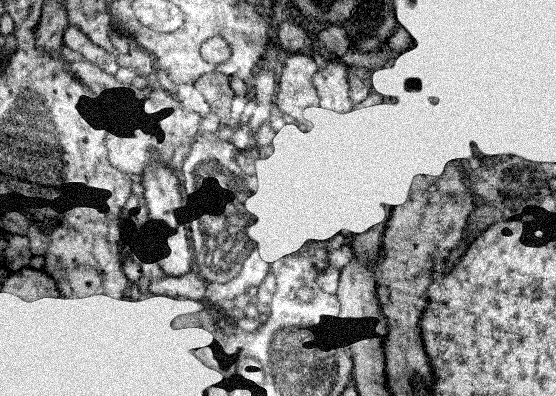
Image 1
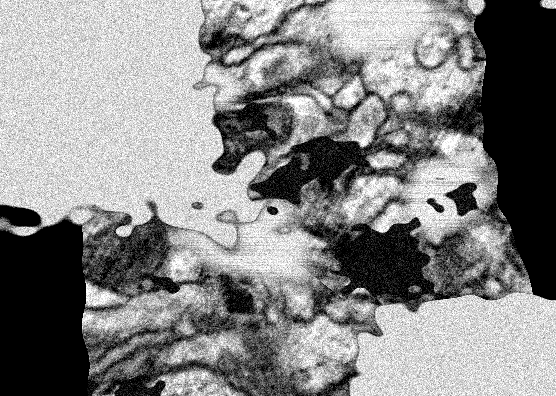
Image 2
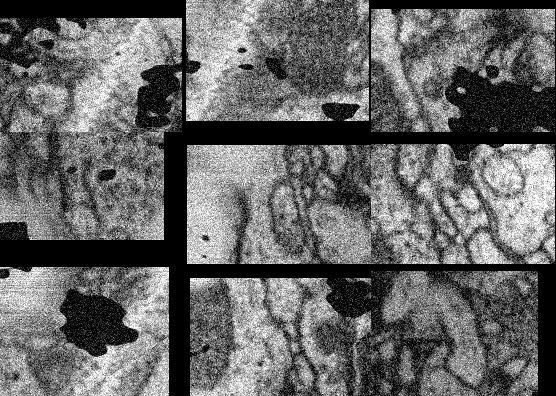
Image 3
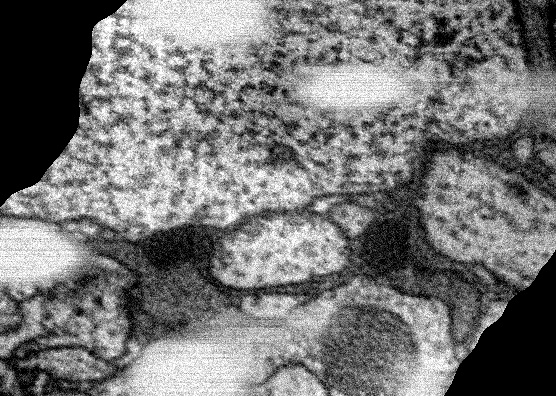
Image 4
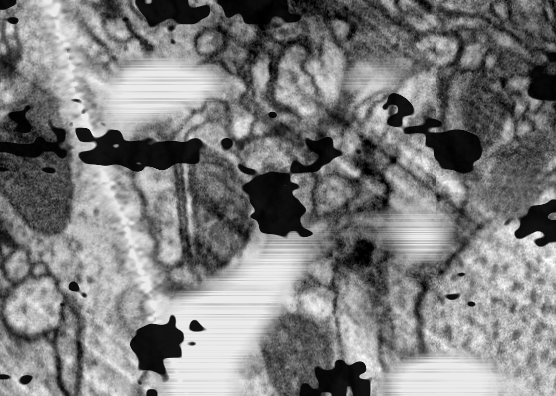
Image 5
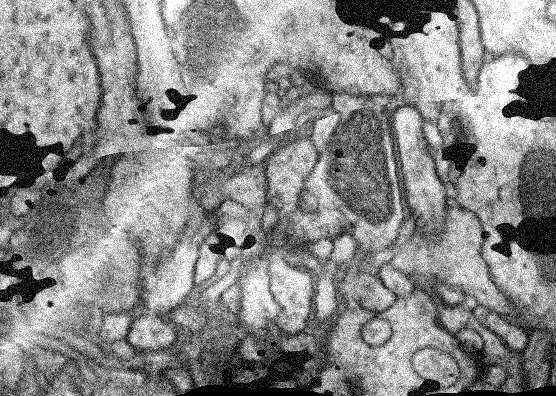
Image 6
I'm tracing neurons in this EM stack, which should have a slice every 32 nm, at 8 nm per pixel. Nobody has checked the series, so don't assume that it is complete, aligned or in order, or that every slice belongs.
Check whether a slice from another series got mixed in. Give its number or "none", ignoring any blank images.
4

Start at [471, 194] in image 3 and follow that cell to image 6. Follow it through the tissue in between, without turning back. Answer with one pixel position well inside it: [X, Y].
[470, 339]

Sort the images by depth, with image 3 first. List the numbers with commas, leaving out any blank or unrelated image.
3, 2, 5, 6, 1

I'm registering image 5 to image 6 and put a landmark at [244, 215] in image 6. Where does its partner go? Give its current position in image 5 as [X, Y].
[338, 163]

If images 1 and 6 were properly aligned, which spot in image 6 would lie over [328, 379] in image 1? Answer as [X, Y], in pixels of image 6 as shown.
[192, 31]

